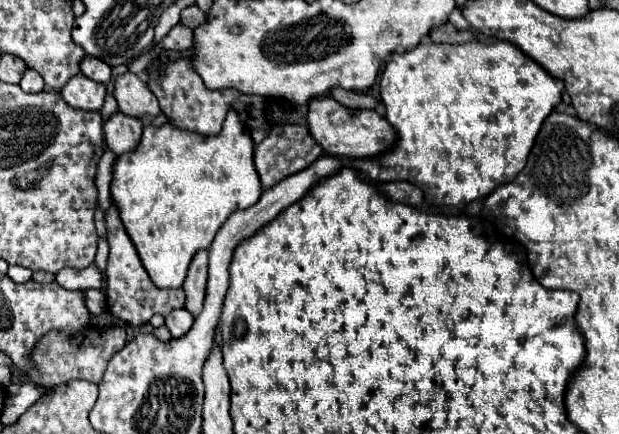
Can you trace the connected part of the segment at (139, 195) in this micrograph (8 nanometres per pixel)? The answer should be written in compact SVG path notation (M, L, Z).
M234 110L228 112L224 128L218 136L198 136L182 132L170 124L160 128L146 126L138 148L130 154L118 156L114 164L114 178L110 194L120 210L122 224L132 238L140 260L152 282L160 288L180 288L184 284L188 266L198 250L208 250L216 232L236 210L250 208L262 194L262 184L254 168L254 144L246 126L240 124Z

